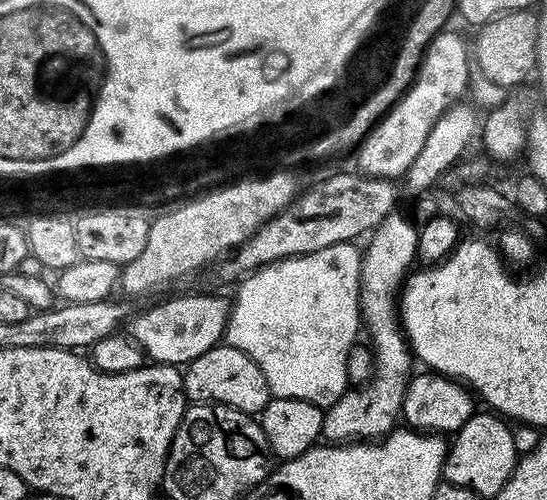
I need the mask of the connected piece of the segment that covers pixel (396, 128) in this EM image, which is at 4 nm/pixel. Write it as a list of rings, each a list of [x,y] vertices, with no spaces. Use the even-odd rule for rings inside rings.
[[[450,30],[439,31],[430,40],[416,71],[416,78],[406,93],[374,124],[373,130],[357,148],[356,167],[361,174],[392,180],[405,176],[412,161],[416,161],[416,156],[420,154],[420,149],[424,149],[424,143],[428,141],[438,118],[467,94],[472,82],[472,51],[468,43]]]

